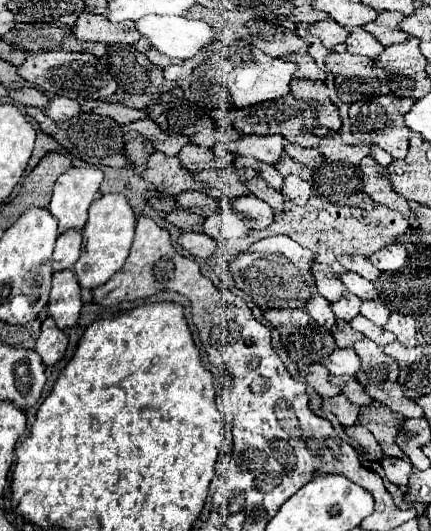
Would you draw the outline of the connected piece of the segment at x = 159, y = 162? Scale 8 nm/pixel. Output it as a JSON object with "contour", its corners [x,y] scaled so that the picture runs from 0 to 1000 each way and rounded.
{"contour":[[[357,288],[343,296],[329,333],[381,367],[413,367],[422,360],[469,360],[478,348],[445,337],[445,330],[418,315],[408,296],[385,296],[381,288]]]}

